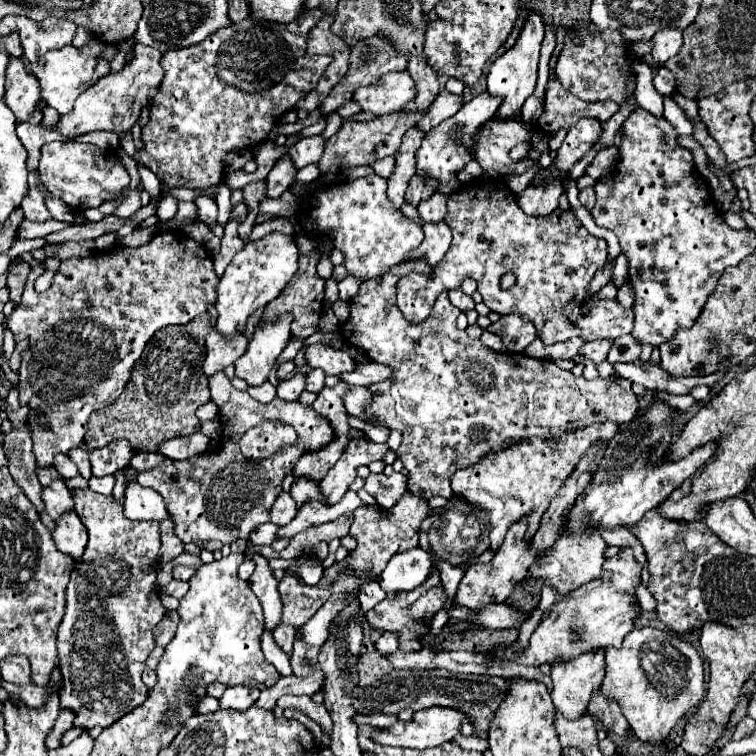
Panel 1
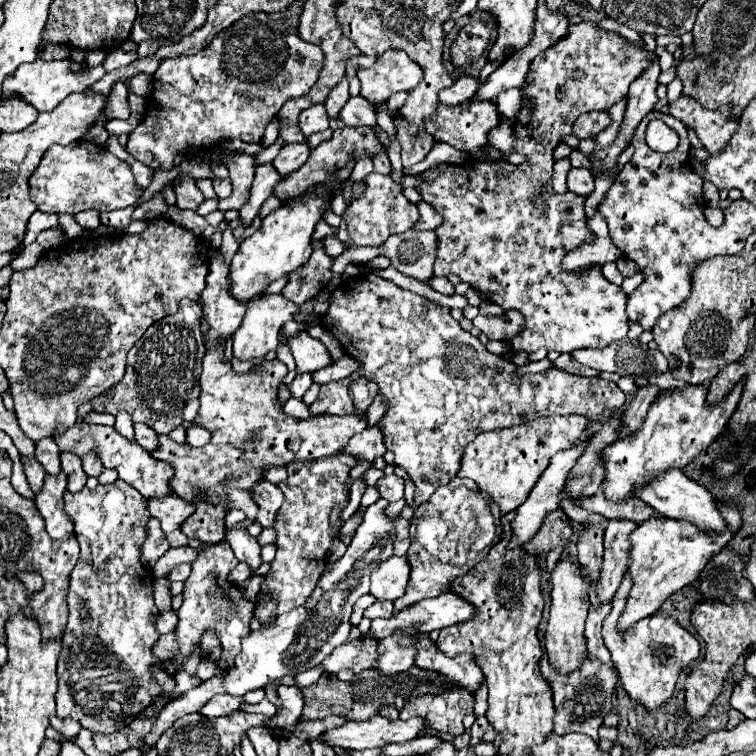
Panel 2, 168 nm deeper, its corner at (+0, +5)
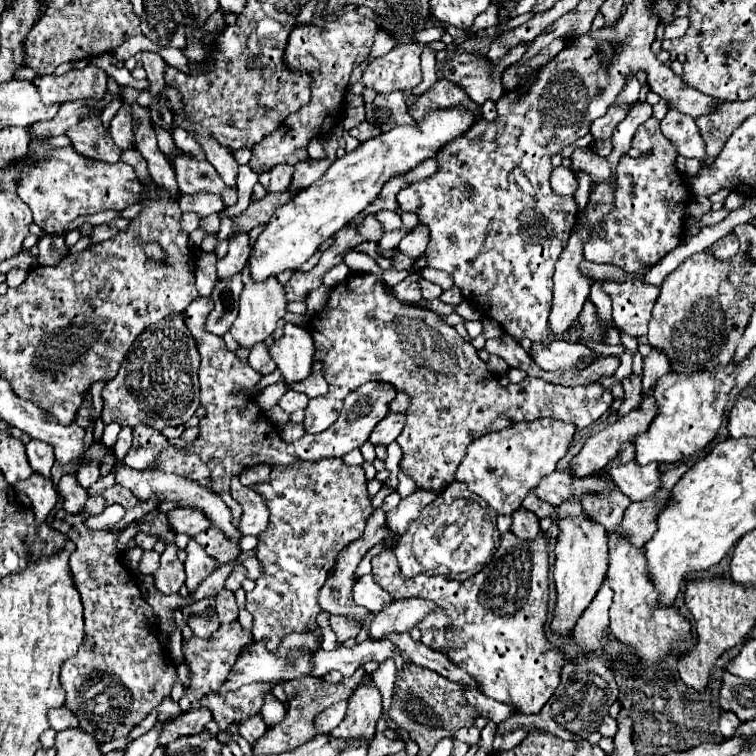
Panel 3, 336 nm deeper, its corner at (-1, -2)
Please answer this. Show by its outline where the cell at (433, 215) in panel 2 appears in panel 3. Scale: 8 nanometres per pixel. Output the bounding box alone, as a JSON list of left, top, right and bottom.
[398,223,430,259]

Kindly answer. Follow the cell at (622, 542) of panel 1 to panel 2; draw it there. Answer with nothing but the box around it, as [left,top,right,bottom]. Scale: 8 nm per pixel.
[559,496,609,526]

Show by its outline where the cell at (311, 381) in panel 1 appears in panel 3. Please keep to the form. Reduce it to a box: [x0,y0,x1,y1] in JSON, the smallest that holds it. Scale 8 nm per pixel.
[278,391,308,413]

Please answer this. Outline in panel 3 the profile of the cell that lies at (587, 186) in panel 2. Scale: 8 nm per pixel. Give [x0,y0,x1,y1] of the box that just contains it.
[550,167,578,195]

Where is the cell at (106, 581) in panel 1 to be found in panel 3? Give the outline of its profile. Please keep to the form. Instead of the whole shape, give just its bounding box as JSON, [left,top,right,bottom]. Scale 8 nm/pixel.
[52,495,178,743]

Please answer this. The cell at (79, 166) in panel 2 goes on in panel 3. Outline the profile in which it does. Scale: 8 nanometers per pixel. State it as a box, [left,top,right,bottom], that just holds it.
[18,147,142,233]

